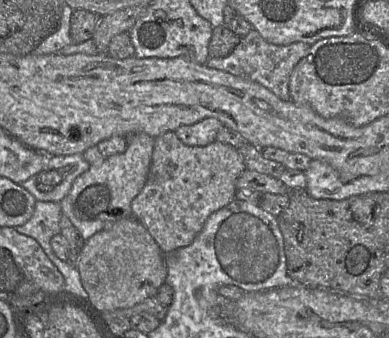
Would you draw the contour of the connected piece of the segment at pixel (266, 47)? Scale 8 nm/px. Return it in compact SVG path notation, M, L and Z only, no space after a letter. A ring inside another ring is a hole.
M252 30L241 39L233 52L222 58L209 58L205 64L212 69L221 70L234 76L257 82L270 90L283 101L290 101L290 76L299 61L308 54L310 45L296 42L290 45L275 45L267 42L260 33Z

